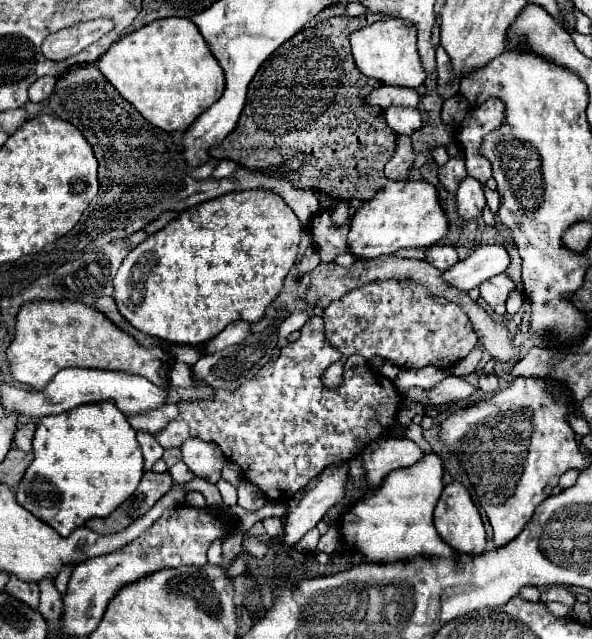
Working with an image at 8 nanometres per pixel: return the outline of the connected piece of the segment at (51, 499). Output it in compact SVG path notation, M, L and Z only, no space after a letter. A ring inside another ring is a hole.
M113 402L83 404L67 414L41 418L33 454L35 458L17 488L17 502L61 536L69 536L89 518L109 516L135 492L145 472L135 430Z

